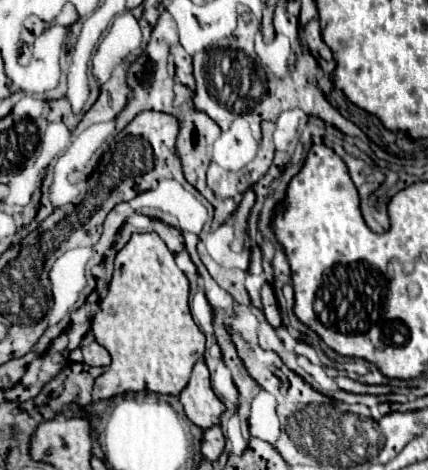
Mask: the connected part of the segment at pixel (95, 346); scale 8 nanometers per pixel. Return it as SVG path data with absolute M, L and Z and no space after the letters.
M90 342L88 346L82 346L82 354L88 366L108 366L110 364L110 354L98 342Z

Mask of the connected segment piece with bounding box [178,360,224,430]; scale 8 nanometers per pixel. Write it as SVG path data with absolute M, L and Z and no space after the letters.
M198 360L194 364L190 382L178 394L178 398L184 406L186 416L202 430L218 424L218 418L224 412L224 404L216 398L216 394L210 388L210 374L204 360Z

